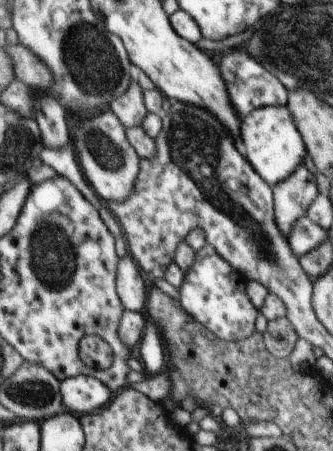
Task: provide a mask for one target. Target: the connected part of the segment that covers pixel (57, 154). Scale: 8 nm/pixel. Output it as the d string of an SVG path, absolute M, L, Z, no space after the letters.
M73 144L65 145L62 149L43 149L39 160L47 166L54 168L63 178L69 179L71 184L83 194L83 196L93 205L93 208L101 208L101 200L98 194L92 189L92 186L83 178L84 174L79 169L77 158L75 158L75 149Z

